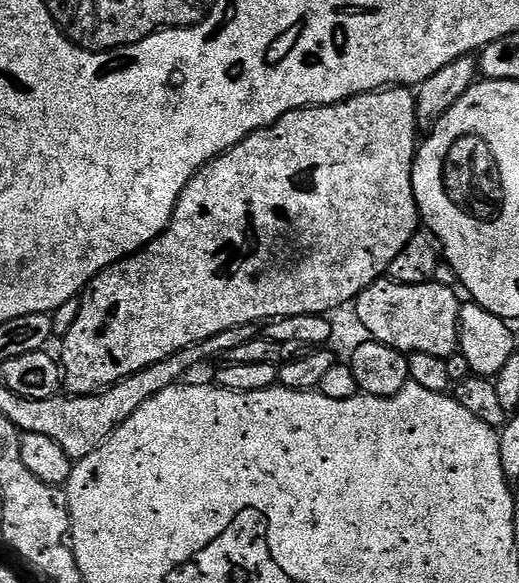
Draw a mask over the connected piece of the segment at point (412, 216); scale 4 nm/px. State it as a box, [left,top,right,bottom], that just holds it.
[61,87,420,395]

